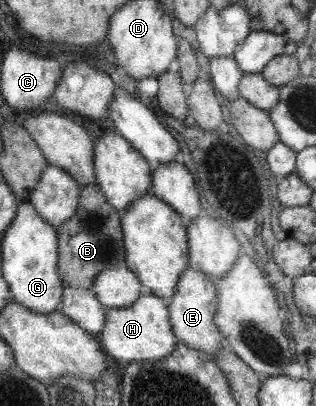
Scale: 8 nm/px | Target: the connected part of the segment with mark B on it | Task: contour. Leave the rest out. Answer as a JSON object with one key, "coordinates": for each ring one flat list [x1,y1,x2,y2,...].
{"coordinates":[[95,181,81,188,77,212,56,230,59,236,58,271,63,285,68,288,90,289,103,270,123,262,127,253,123,243,121,214,106,201]]}

